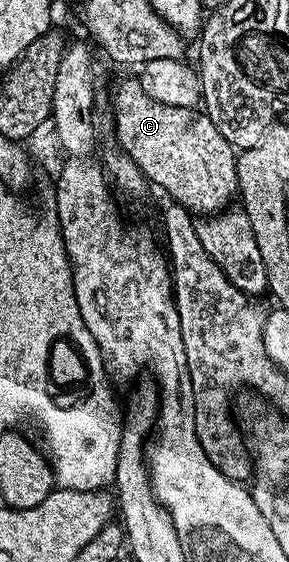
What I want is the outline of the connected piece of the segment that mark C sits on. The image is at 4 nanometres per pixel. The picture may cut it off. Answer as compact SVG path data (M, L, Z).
M140 79L125 80L113 92L113 128L117 131L116 143L143 170L150 185L158 184L169 195L170 201L179 203L193 214L216 214L230 205L238 195L237 158L232 144L219 134L215 122L197 108L167 106L149 96Z

